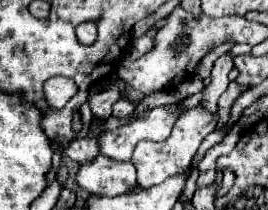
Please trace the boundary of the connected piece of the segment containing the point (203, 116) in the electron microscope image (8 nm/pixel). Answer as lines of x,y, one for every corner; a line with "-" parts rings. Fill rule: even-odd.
188,108
180,114
180,120
176,120
172,134
164,142
140,142
132,156
132,164
138,170
140,186
148,188
164,182
168,176
174,176
176,172
186,172
198,146
210,132
216,130
216,124
218,124
218,114
214,116
206,108

